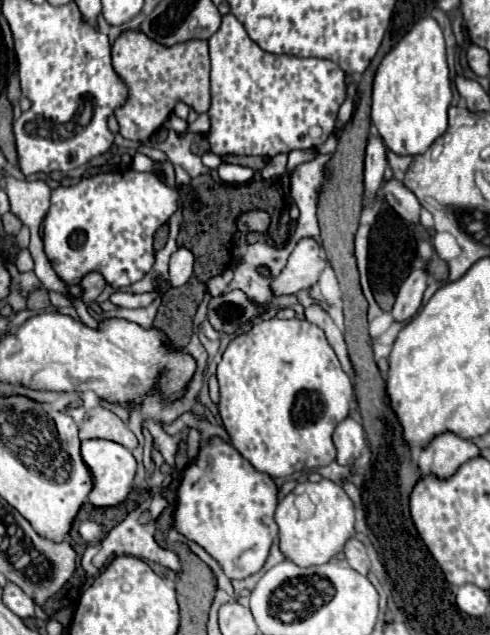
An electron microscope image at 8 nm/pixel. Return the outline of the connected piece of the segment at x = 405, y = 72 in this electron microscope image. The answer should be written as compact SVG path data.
M433 18L419 20L405 36L403 40L383 58L375 82L373 82L373 110L371 118L377 126L385 146L399 154L399 156L419 156L427 152L427 148L447 130L447 110L451 106L451 80L449 80L449 68L447 68L447 56L445 56L445 40L439 24Z

